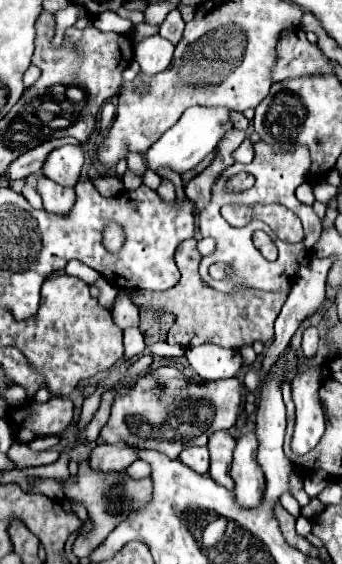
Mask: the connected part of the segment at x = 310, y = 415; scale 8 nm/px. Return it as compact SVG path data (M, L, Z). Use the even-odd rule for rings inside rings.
M315 365L313 369L305 371L301 377L291 379L293 403L297 411L295 433L291 441L291 449L295 455L305 455L307 451L311 451L321 441L325 431L325 413L317 397L319 371L321 365Z

